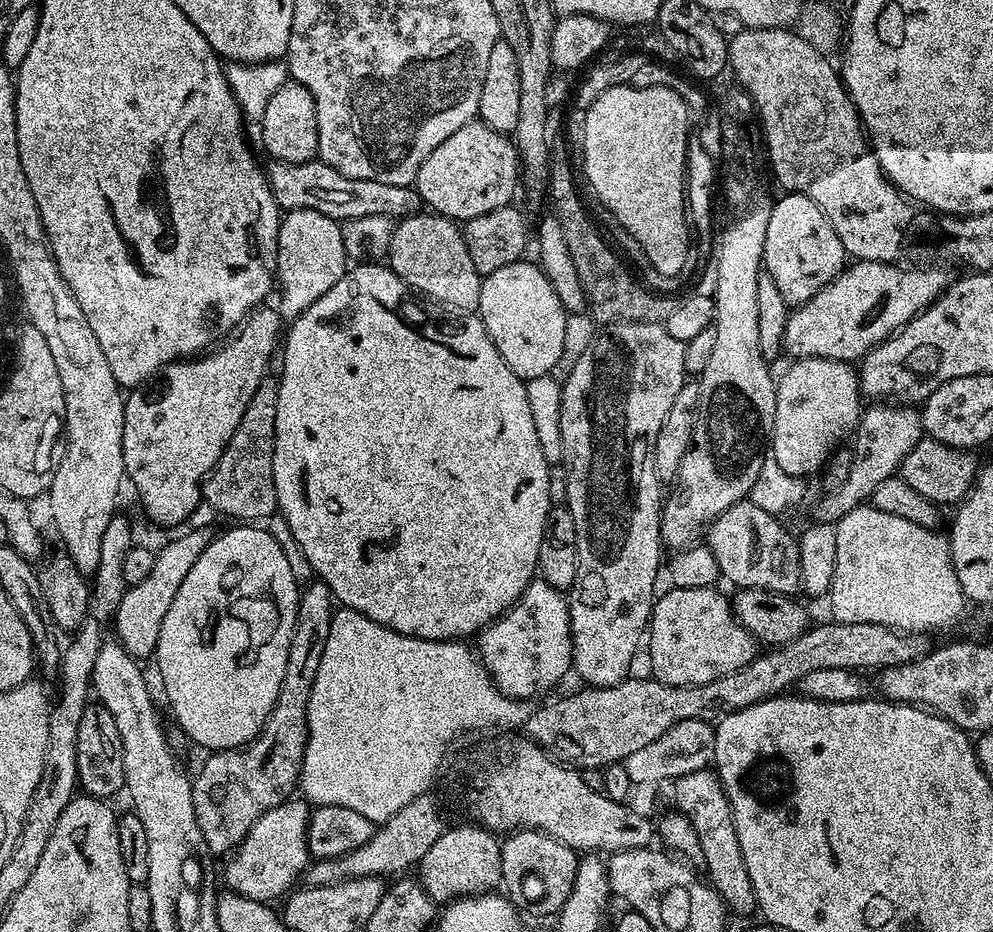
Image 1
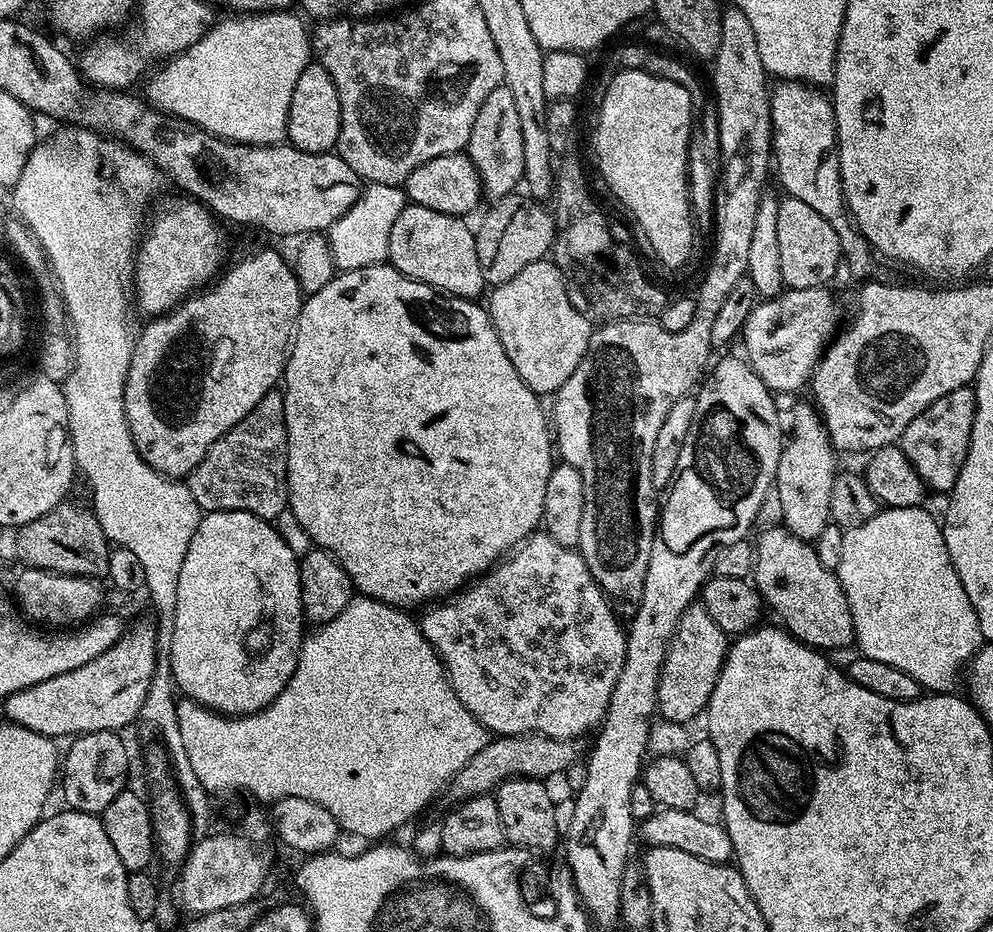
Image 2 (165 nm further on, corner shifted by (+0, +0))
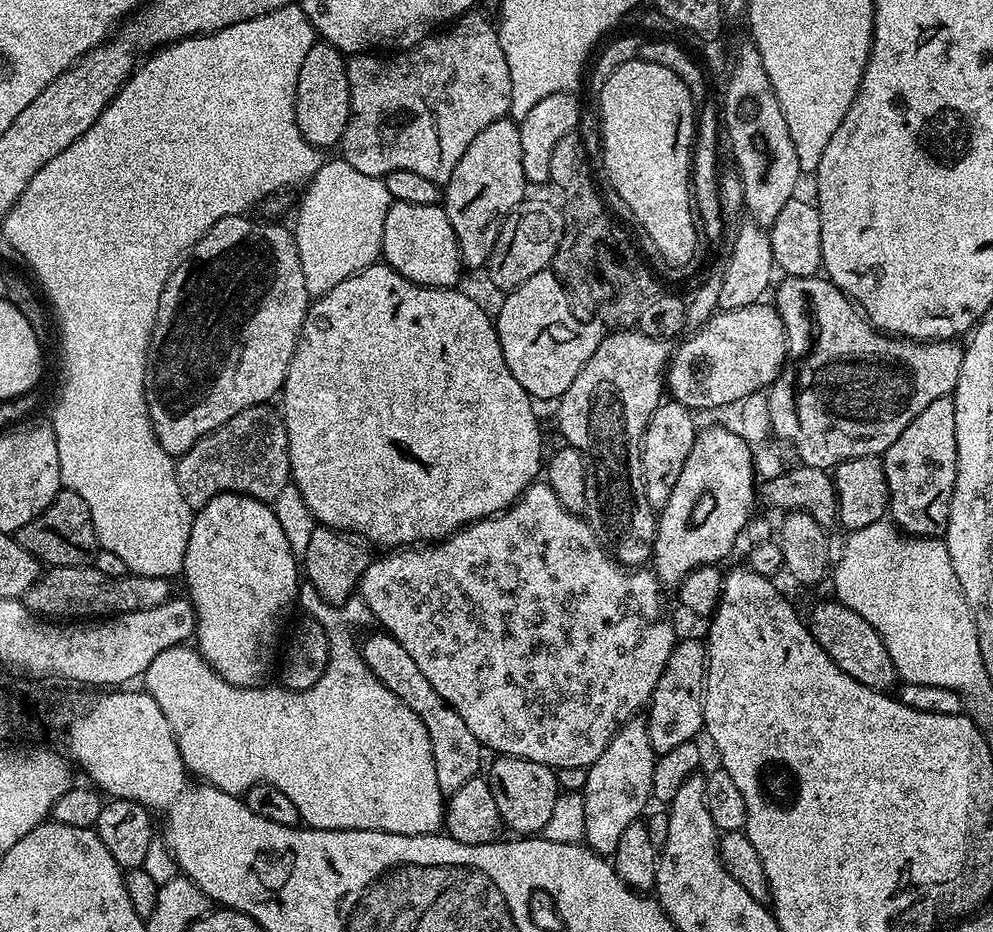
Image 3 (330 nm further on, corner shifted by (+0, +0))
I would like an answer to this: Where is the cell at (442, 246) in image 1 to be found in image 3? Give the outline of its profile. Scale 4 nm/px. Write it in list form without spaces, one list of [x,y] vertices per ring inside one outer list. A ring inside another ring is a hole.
[[[393,202],[386,214],[386,226],[382,226],[380,251],[383,263],[410,282],[427,288],[456,288],[459,285],[462,265],[458,238],[440,204],[410,206],[410,202]]]

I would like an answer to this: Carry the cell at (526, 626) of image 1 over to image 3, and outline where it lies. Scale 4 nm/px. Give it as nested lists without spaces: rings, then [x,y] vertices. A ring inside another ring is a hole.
[[[534,482],[520,495],[520,499],[512,507],[507,508],[505,512],[487,516],[485,520],[475,520],[473,524],[468,524],[465,528],[461,528],[460,531],[453,532],[452,535],[429,543],[427,546],[408,546],[403,550],[392,550],[381,556],[384,556],[381,560],[380,557],[373,559],[367,570],[362,574],[358,589],[359,599],[363,600],[364,605],[372,611],[372,620],[375,623],[380,623],[377,625],[387,632],[389,636],[393,636],[402,646],[402,650],[406,650],[406,654],[410,654],[410,658],[414,658],[414,663],[418,665],[418,670],[422,670],[422,675],[429,680],[430,686],[434,686],[434,690],[438,690],[438,694],[442,694],[445,702],[456,711],[458,718],[462,718],[462,722],[466,722],[466,726],[470,726],[470,734],[474,734],[474,738],[478,738],[478,742],[485,749],[493,748],[493,753],[501,756],[517,756],[518,758],[526,758],[530,762],[542,762],[547,768],[553,770],[561,770],[560,768],[580,768],[580,770],[586,770],[600,757],[602,750],[606,750],[610,738],[619,730],[621,724],[633,719],[639,713],[636,711],[640,707],[641,711],[651,701],[652,691],[656,688],[656,683],[660,681],[660,676],[663,674],[666,662],[672,653],[672,647],[678,642],[678,635],[676,636],[671,622],[668,621],[667,614],[664,613],[664,596],[660,593],[662,585],[656,579],[655,571],[649,570],[644,566],[631,569],[618,564],[610,555],[608,549],[600,543],[599,538],[594,534],[594,530],[588,525],[587,519],[584,516],[575,516],[573,512],[566,510],[566,506],[562,506],[562,502],[558,502],[558,494],[554,494],[554,490],[546,482]]]

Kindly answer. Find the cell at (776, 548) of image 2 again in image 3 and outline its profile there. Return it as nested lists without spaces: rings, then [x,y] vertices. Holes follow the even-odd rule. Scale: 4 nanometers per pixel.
[[[829,598],[814,605],[810,627],[818,646],[822,646],[828,657],[843,672],[850,674],[850,678],[862,682],[862,686],[888,690],[892,683],[897,683],[896,667],[894,662],[890,662],[890,654],[886,654],[886,646],[882,646],[882,638],[878,638],[874,626],[870,626],[866,618],[854,614],[854,610],[850,610],[845,604]]]

